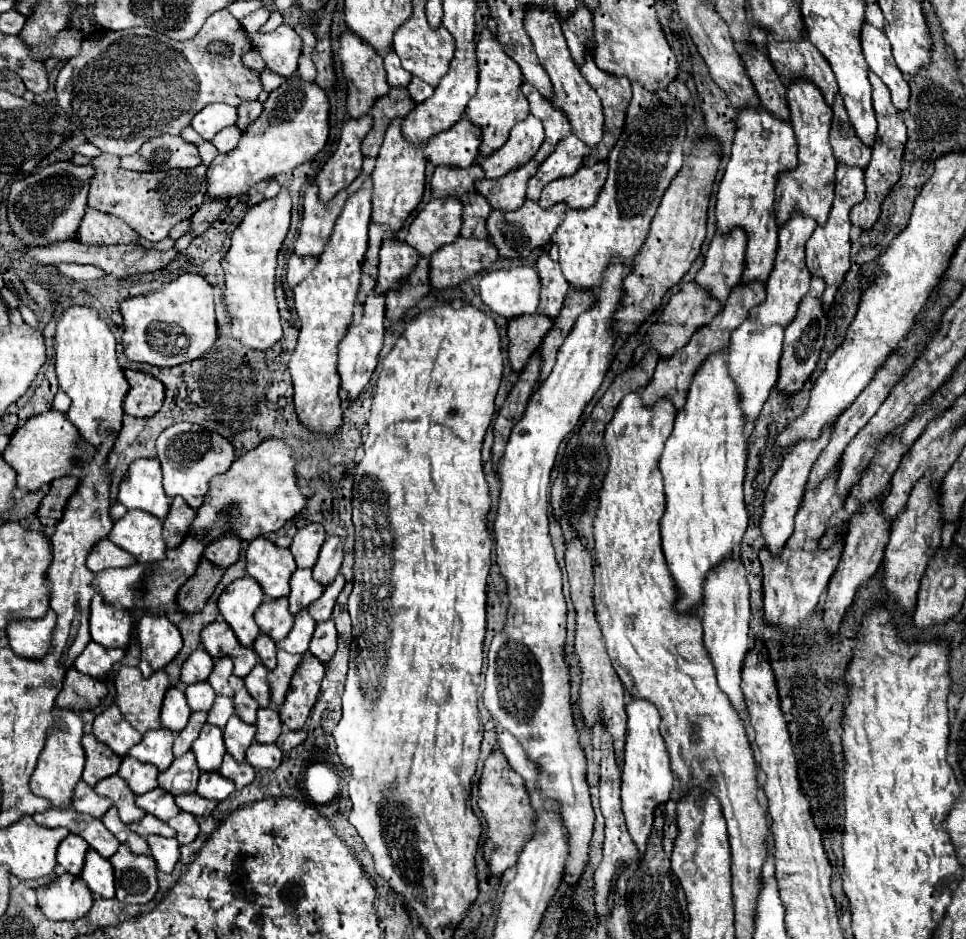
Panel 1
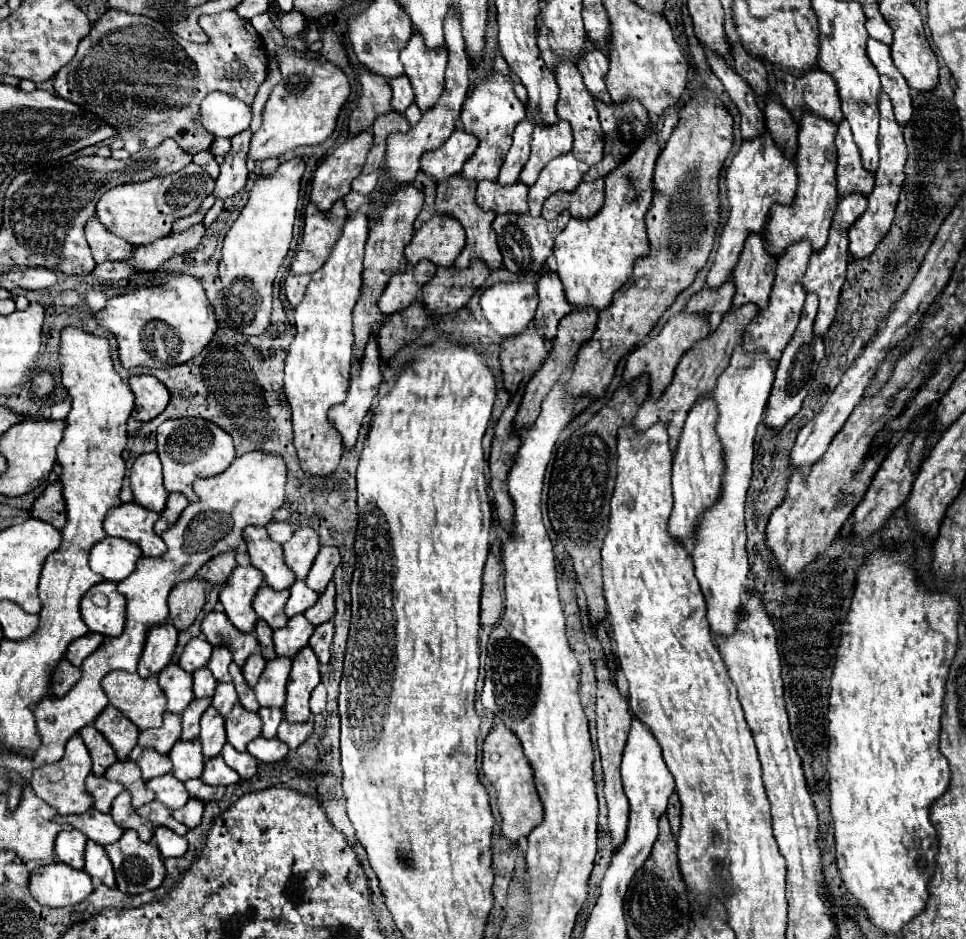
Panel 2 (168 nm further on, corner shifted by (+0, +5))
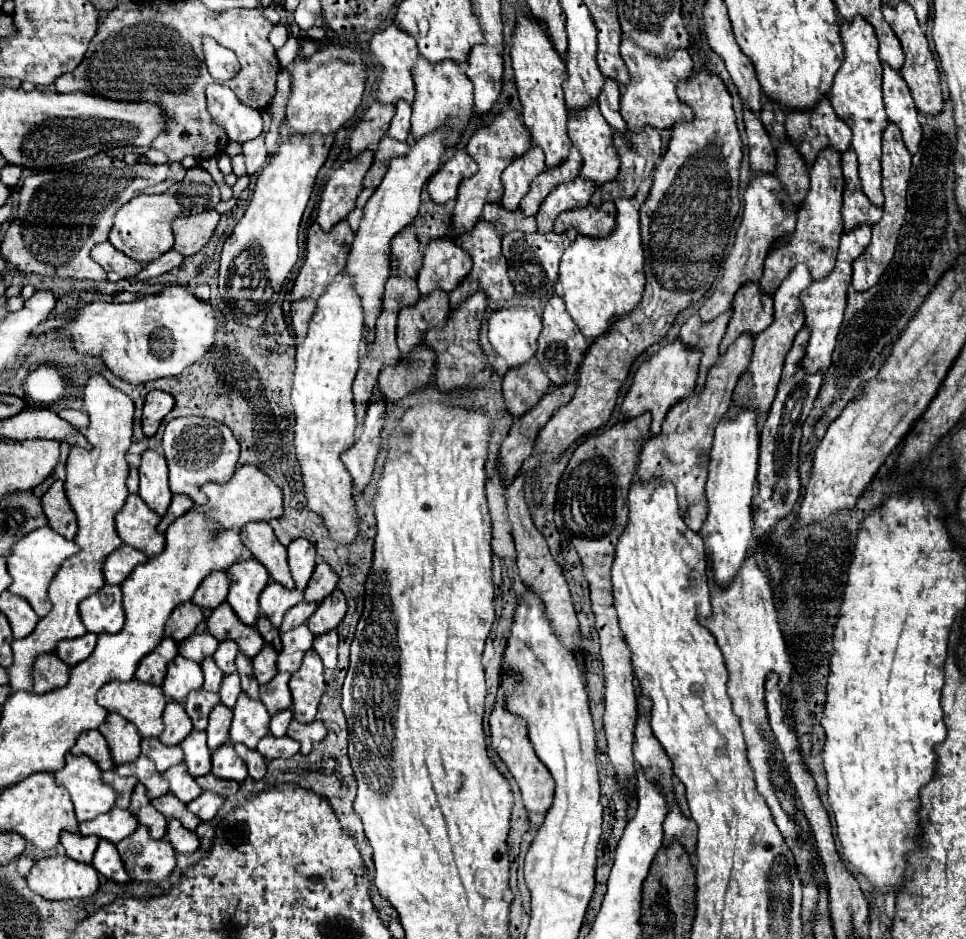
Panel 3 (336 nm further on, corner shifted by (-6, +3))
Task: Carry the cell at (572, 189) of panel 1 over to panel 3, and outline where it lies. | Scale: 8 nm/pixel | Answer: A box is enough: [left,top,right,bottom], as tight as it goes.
[553,201,615,237]

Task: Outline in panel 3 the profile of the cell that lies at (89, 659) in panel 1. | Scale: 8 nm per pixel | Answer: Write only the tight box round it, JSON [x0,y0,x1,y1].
[55,633,97,667]

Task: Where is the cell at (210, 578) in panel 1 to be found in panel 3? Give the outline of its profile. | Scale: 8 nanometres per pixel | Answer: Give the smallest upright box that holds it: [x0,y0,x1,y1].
[165,601,203,643]

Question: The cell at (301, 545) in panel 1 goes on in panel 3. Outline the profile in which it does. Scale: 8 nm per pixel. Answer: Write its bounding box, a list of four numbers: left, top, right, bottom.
[287,539,317,589]

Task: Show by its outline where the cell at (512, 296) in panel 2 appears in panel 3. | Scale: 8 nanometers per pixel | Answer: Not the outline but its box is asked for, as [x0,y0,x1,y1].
[489,307,541,367]

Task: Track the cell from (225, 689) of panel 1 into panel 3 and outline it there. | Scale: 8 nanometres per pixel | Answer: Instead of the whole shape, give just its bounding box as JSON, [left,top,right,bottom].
[213,641,239,675]

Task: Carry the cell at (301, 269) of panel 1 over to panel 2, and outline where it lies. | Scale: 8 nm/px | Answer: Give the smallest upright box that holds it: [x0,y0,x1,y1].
[285,275,311,307]

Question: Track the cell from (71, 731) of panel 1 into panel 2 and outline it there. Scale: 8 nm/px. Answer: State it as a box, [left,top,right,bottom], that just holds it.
[31,737,93,815]

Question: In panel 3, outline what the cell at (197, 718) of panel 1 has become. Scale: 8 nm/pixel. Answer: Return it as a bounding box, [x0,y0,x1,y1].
[185,689,219,731]

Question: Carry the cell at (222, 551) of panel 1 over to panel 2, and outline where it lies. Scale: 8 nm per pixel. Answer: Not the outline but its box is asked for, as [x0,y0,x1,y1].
[197,551,237,585]

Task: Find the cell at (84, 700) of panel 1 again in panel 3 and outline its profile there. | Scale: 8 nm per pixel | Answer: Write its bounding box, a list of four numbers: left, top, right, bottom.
[33,653,69,695]

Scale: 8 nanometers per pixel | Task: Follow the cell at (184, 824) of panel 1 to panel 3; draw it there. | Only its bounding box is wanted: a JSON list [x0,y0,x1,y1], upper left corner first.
[187,793,225,821]

